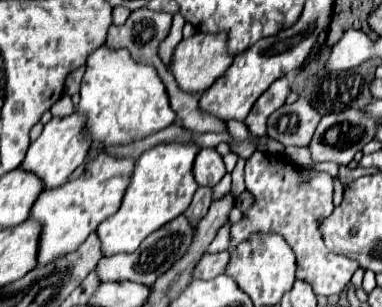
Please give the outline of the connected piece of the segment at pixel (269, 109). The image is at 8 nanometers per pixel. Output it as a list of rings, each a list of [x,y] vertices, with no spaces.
[[[286,77],[276,80],[267,91],[265,91],[256,101],[256,105],[252,107],[252,113],[246,117],[246,125],[250,127],[250,131],[254,135],[264,135],[266,129],[266,119],[280,107],[286,103],[288,95],[292,93],[292,87]]]

